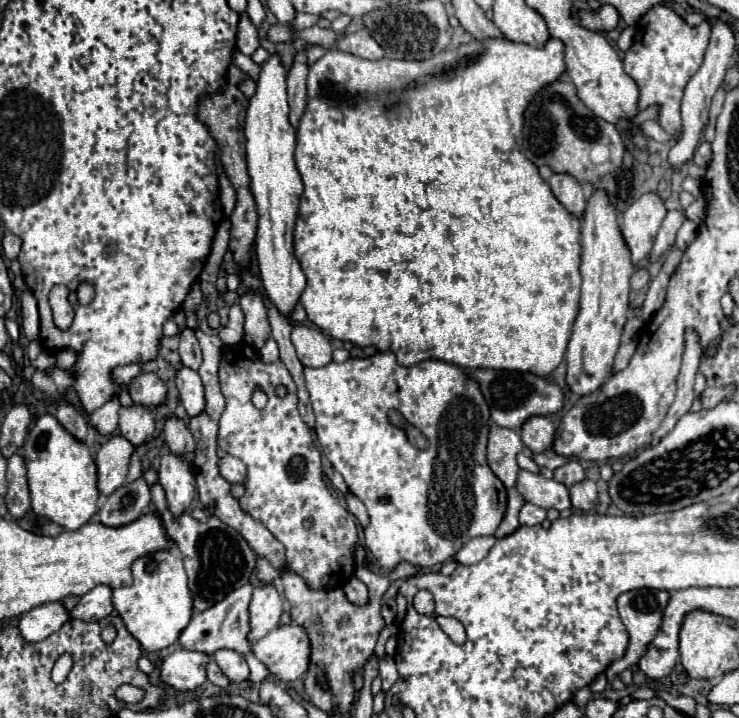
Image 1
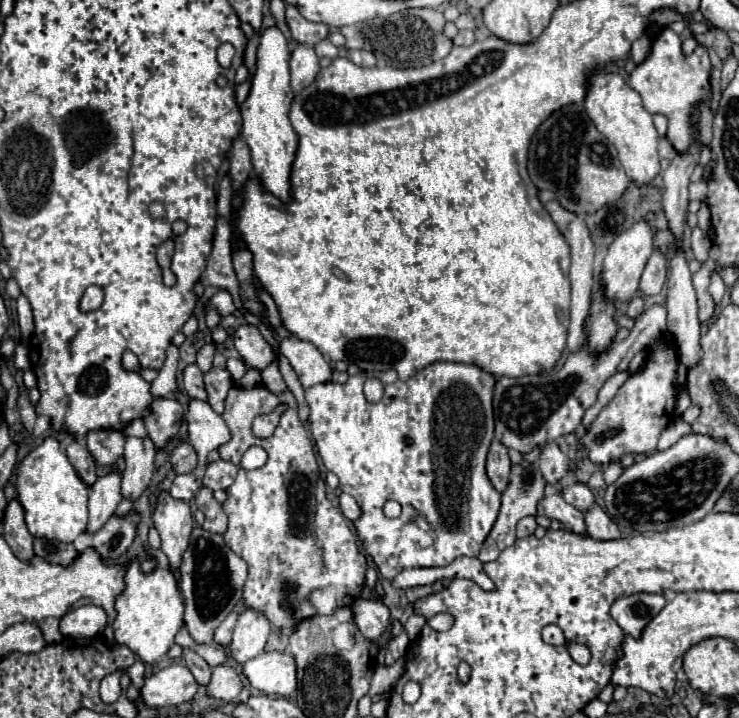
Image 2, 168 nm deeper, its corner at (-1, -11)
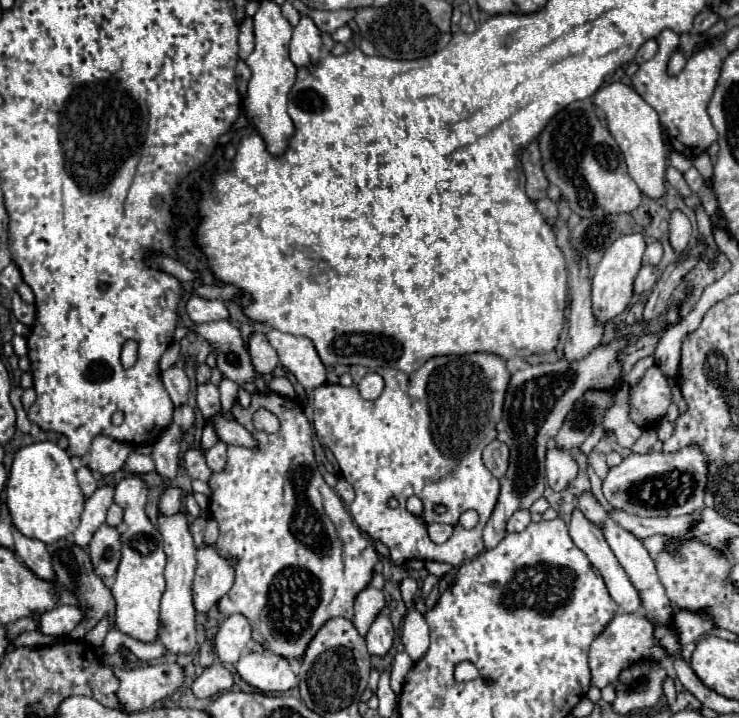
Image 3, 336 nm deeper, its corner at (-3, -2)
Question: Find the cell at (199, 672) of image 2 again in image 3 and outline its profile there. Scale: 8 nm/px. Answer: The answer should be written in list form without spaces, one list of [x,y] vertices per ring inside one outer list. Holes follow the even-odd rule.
[[[176,514],[172,518],[158,516],[158,530],[164,538],[166,552],[166,592],[160,602],[160,630],[158,642],[166,648],[168,654],[190,654],[196,646],[196,626],[194,626],[194,604],[192,604],[192,580],[196,570],[196,546],[188,530],[188,522],[184,514]]]

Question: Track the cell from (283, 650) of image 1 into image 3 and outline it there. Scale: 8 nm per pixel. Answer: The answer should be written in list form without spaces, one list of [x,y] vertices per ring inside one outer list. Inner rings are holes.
[[[268,650],[242,656],[236,662],[236,672],[246,684],[262,692],[288,692],[298,684],[292,664]]]

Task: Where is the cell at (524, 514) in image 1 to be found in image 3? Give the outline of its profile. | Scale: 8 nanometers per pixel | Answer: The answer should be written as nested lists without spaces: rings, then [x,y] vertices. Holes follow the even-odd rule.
[[[518,510],[512,514],[512,518],[506,522],[508,532],[522,532],[530,524],[530,512],[528,510]]]

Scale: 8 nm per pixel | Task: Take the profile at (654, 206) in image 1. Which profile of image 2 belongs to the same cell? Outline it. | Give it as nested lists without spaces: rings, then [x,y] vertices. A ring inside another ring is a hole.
[[[638,221],[630,229],[622,231],[614,239],[614,243],[608,247],[608,255],[604,259],[602,273],[600,273],[600,285],[606,287],[608,299],[628,301],[630,297],[634,297],[634,293],[638,291],[638,281],[640,281],[642,269],[646,267],[646,259],[650,257],[650,253],[654,249],[654,233],[656,233],[656,229],[648,221]]]

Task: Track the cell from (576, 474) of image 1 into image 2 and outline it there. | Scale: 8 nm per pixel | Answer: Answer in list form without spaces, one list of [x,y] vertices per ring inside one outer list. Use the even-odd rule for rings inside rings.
[[[580,481],[562,489],[562,497],[564,497],[566,503],[578,507],[580,511],[586,511],[586,507],[590,507],[590,503],[594,503],[594,493],[590,491],[588,485],[584,485]]]

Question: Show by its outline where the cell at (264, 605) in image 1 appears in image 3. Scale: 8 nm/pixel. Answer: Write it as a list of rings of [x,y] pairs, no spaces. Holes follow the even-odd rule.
[[[234,614],[220,624],[214,638],[214,652],[222,664],[234,664],[240,658],[252,640],[250,632],[250,622],[242,614]]]

